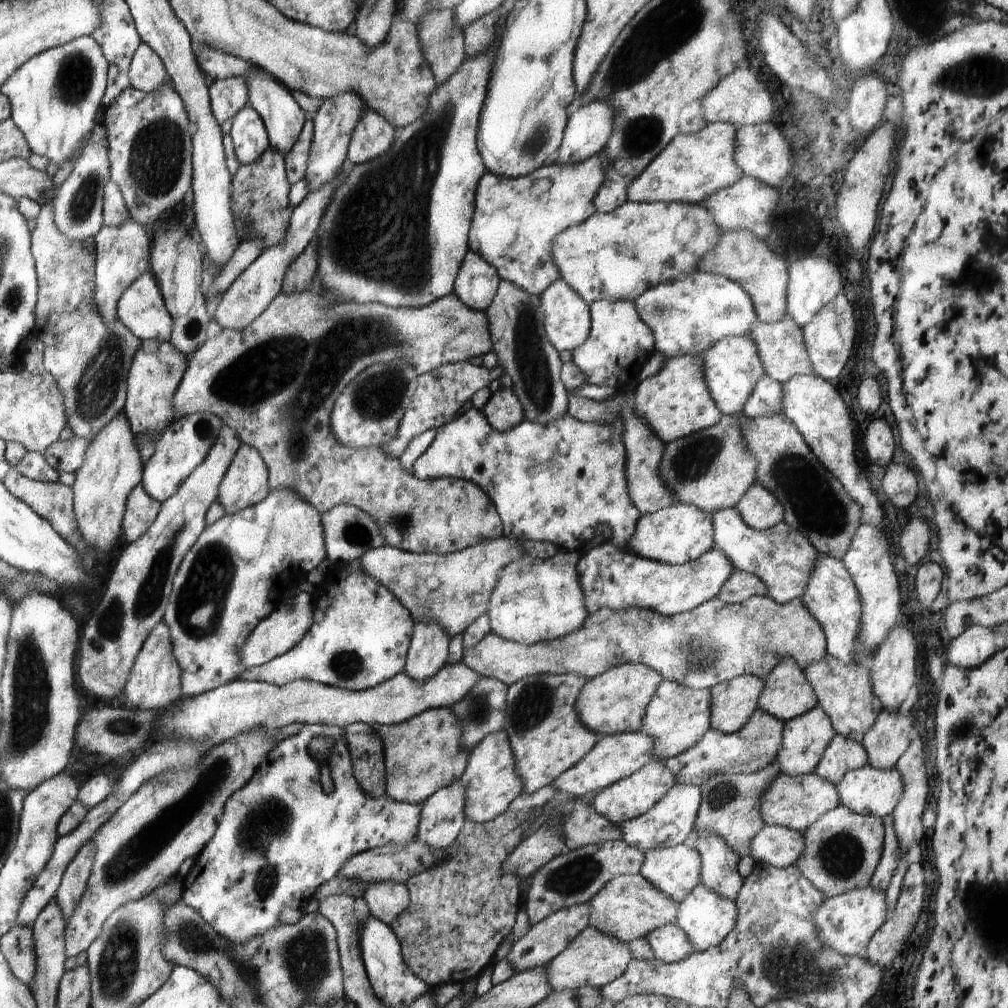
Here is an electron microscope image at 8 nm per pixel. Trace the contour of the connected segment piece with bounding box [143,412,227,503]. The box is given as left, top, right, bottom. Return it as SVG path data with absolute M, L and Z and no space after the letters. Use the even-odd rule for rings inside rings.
M216 412L176 419L156 444L156 454L147 463L144 486L158 502L165 503L180 492L183 484L207 461L227 424Z

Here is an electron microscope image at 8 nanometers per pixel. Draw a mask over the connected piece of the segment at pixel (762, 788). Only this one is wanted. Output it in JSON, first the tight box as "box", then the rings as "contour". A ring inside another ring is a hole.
{"box":[688,764,780,857],"contour":[[[780,764],[769,765],[764,770],[750,774],[716,774],[703,782],[703,802],[699,806],[695,829],[690,835],[688,844],[698,840],[704,833],[710,832],[720,836],[730,850],[740,857],[751,853],[751,844],[760,830],[767,825],[763,818],[763,798],[780,774]]]}

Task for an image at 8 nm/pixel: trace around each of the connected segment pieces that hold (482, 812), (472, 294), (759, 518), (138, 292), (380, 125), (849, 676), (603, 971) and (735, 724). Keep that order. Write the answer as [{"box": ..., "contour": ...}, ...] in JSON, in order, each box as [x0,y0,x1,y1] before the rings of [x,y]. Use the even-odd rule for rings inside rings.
[{"box":[459,730,525,822],"contour":[[[505,730],[488,734],[470,750],[466,772],[459,780],[464,786],[465,820],[470,822],[490,822],[499,817],[519,797],[525,789],[523,776],[520,775],[514,752],[508,742]]]},{"box":[454,250,500,311],"contour":[[[469,250],[455,281],[454,293],[472,310],[485,311],[492,304],[500,281],[496,268]]]},{"box":[733,482,786,530],"contour":[[[758,482],[747,490],[744,498],[740,498],[739,504],[733,508],[740,512],[748,526],[756,530],[771,529],[786,516],[783,504],[776,500],[776,496],[767,487]]]},{"box":[119,268,175,343],"contour":[[[151,268],[140,280],[136,280],[126,294],[122,296],[119,306],[119,318],[142,340],[158,340],[172,343],[172,334],[175,333],[175,317],[168,308],[163,287]]]},{"box":[347,108,397,165],"contour":[[[369,108],[352,137],[347,150],[348,160],[357,165],[382,158],[395,144],[397,133],[387,119],[377,112],[370,112]]]},{"box":[805,655,880,744],"contour":[[[827,655],[818,664],[809,666],[805,672],[808,682],[815,688],[818,706],[830,716],[839,735],[862,744],[864,734],[871,730],[880,714],[880,712],[872,712],[872,700],[876,694],[871,684],[871,672],[868,667],[863,664],[844,666],[839,659]]]},{"box":[546,926,635,993],"contour":[[[592,926],[586,927],[562,952],[546,966],[548,984],[557,993],[565,990],[581,989],[584,986],[602,988],[627,972],[635,958],[628,943],[622,939],[606,935]]]},{"box":[711,675,766,734],"contour":[[[740,675],[731,681],[724,681],[713,686],[713,705],[711,708],[712,728],[724,734],[738,733],[739,730],[750,720],[752,712],[756,710],[756,700],[761,697],[766,683],[764,678],[756,675]]]}]

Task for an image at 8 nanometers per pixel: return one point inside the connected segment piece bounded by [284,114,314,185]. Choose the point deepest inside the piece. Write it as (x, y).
(296, 161)

